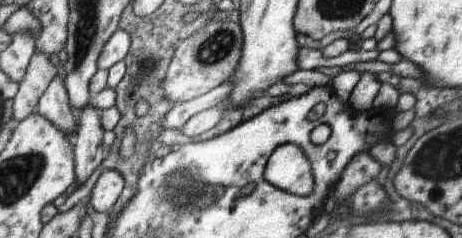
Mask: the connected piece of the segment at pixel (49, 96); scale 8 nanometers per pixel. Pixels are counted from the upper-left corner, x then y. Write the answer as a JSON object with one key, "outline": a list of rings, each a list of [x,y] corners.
{"outline":[[[57,75],[53,81],[49,82],[45,93],[39,98],[36,112],[45,117],[47,121],[51,121],[55,127],[63,129],[69,141],[74,139],[77,114],[69,103],[64,79],[59,79]]]}

